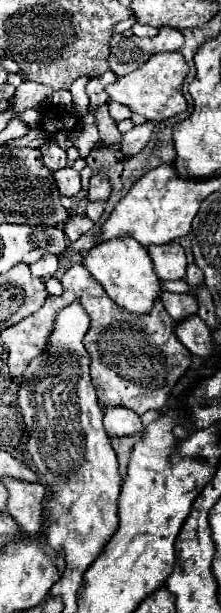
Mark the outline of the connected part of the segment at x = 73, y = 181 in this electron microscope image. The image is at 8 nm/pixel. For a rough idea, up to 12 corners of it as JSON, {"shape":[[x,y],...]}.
{"shape":[[73,168],[53,172],[61,196],[81,190],[81,176]]}

